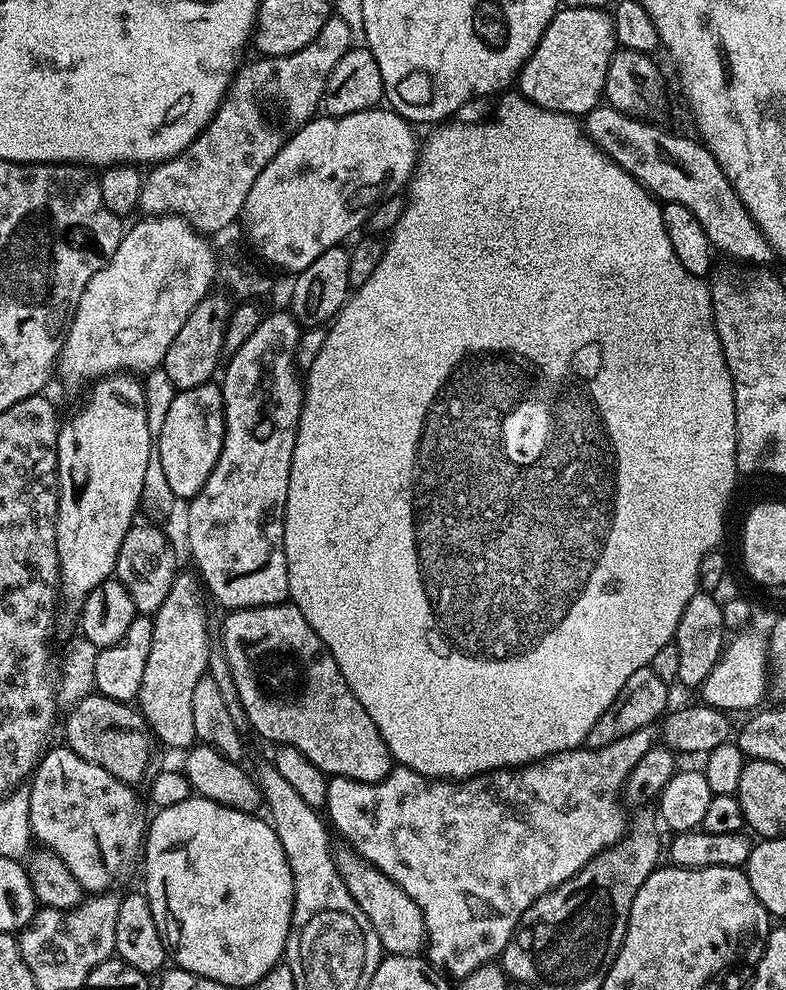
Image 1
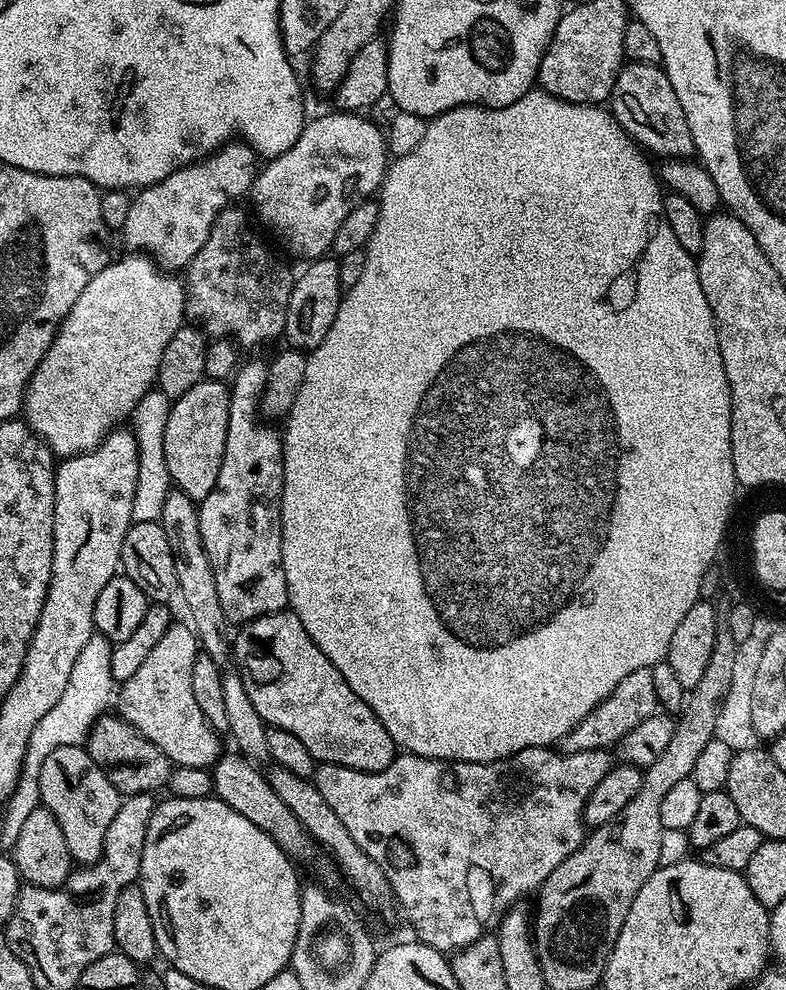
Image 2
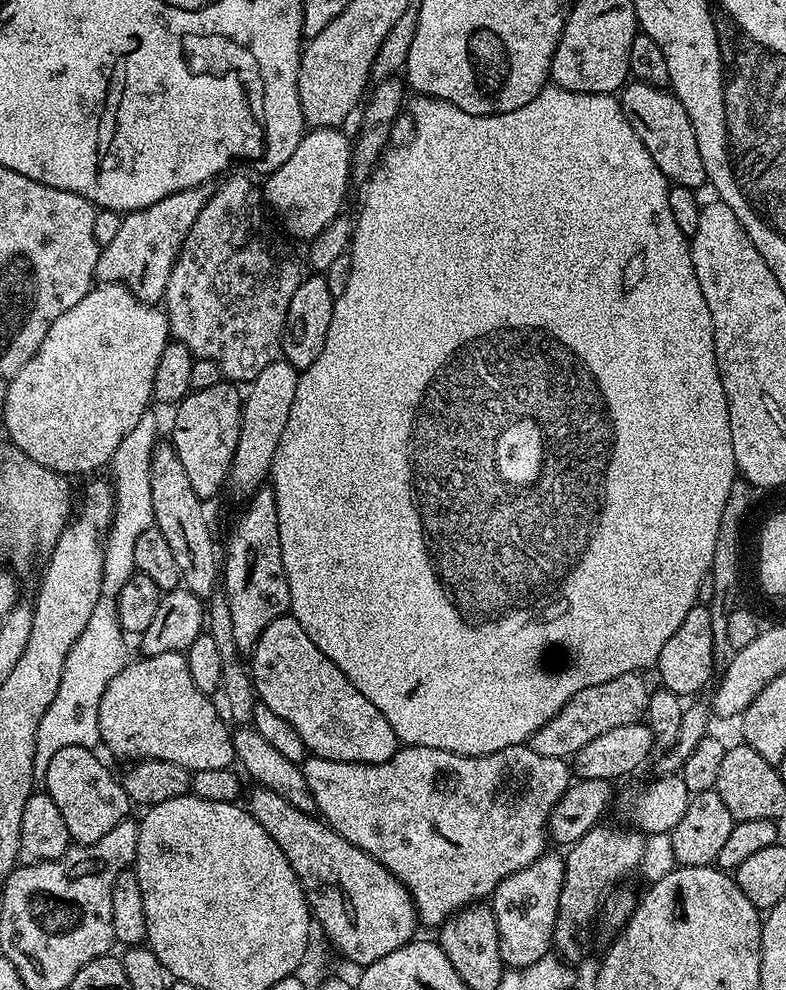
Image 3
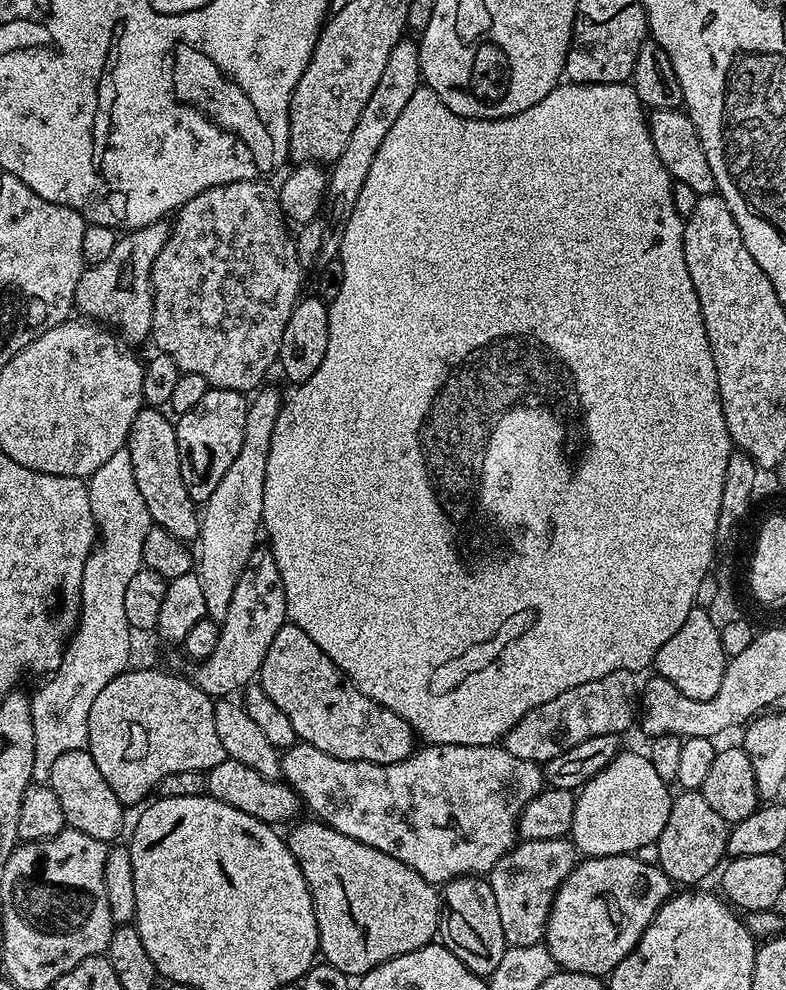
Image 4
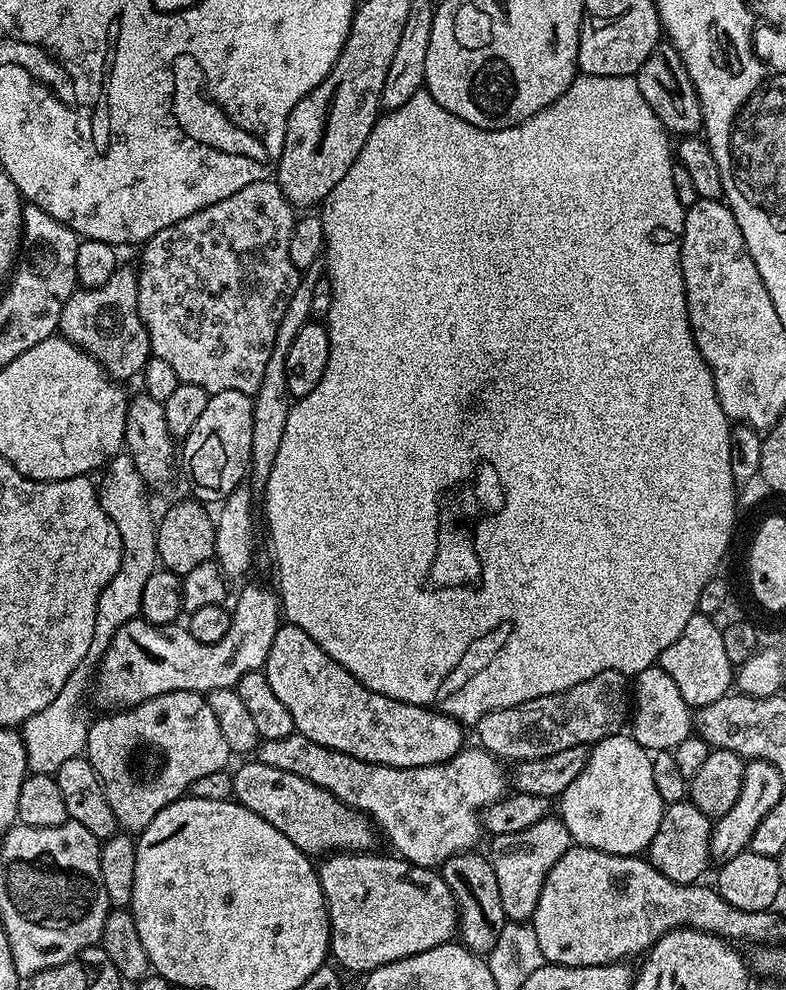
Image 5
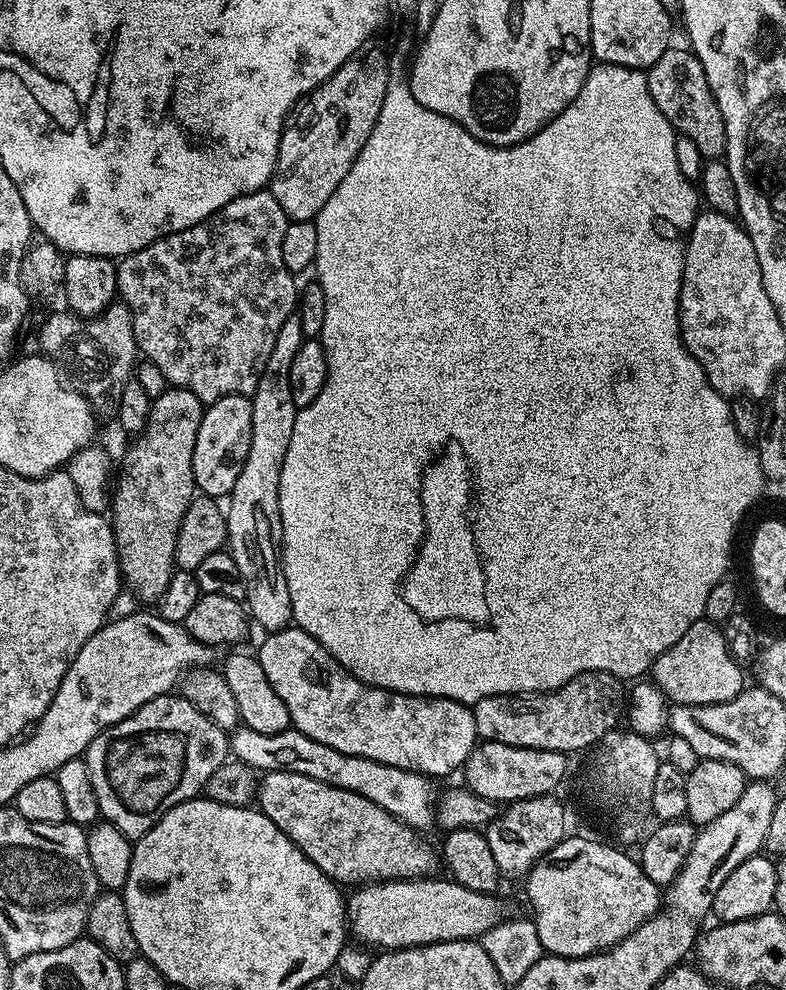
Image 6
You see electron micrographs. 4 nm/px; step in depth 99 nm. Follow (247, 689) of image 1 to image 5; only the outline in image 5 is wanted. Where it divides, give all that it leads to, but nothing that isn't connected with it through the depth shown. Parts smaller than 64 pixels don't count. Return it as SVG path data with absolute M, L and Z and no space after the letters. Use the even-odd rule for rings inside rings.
M284 622L274 634L274 642L270 642L270 654L266 658L263 669L274 694L290 710L290 718L294 718L296 732L310 738L327 748L338 750L342 754L350 754L362 762L381 764L391 768L417 768L418 766L434 766L454 758L466 744L464 741L465 725L445 712L438 712L435 708L423 708L417 704L398 702L394 698L386 698L386 694L372 692L366 686L359 684L348 671L306 630Z

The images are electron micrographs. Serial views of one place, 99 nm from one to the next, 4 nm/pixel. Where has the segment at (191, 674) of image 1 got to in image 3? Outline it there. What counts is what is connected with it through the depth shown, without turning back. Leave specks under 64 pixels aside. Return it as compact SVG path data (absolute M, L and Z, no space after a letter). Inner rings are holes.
M163 652L157 656L141 655L139 659L125 663L121 672L110 682L110 686L106 686L106 694L102 694L102 702L98 706L100 744L108 747L114 755L128 760L127 762L165 760L189 770L232 768L236 758L232 732L227 728L229 725L221 709L216 709L208 701L211 700L209 693L194 686L187 655L183 652Z

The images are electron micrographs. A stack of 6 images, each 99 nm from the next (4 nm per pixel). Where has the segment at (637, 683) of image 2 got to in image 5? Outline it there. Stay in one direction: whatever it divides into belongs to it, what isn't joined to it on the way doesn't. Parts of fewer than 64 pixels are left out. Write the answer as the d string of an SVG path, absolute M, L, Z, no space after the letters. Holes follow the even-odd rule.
M606 670L602 674L594 674L594 678L586 678L586 682L578 682L578 686L570 686L570 690L562 690L558 694L550 694L542 698L534 698L530 702L522 702L518 706L510 706L502 710L494 710L486 714L474 726L479 747L501 761L519 762L546 758L550 754L558 754L558 750L570 750L570 746L591 746L604 740L607 736L619 733L620 728L630 720L630 680L623 672Z

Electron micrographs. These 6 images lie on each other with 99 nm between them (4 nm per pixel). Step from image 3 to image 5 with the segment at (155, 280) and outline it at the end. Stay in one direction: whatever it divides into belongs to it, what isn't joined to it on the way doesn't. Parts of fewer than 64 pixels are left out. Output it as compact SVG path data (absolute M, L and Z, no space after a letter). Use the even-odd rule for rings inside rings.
M124 266L117 267L116 273L106 282L106 286L97 288L81 287L73 292L62 310L62 318L58 329L59 335L76 344L82 351L93 356L104 367L105 372L117 382L125 382L131 376L139 377L144 371L144 364L153 355L152 344L148 340L148 331L138 314L138 282L137 273Z

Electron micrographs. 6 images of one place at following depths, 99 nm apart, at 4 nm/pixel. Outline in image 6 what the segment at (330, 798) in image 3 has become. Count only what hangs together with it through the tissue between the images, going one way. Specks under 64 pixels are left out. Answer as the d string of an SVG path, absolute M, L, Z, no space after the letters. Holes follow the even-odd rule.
M237 727L230 736L230 752L235 759L256 769L257 773L293 772L306 774L318 782L333 784L335 788L345 788L386 810L394 818L417 830L433 827L436 815L438 792L432 789L433 781L421 772L402 770L398 766L386 766L370 758L358 758L342 754L322 742L314 742L306 734L289 730L282 734L258 734L258 730Z

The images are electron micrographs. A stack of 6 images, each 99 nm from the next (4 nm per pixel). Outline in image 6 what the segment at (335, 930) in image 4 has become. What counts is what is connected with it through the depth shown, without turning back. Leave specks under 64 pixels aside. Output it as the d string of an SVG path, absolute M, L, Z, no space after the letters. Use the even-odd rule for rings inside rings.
M451 878L436 880L382 880L379 884L366 884L355 889L353 896L347 897L348 922L351 935L357 936L364 944L375 950L395 950L397 948L421 948L423 944L437 944L451 940L471 940L481 938L506 920L504 904L499 895L475 892L456 883Z

